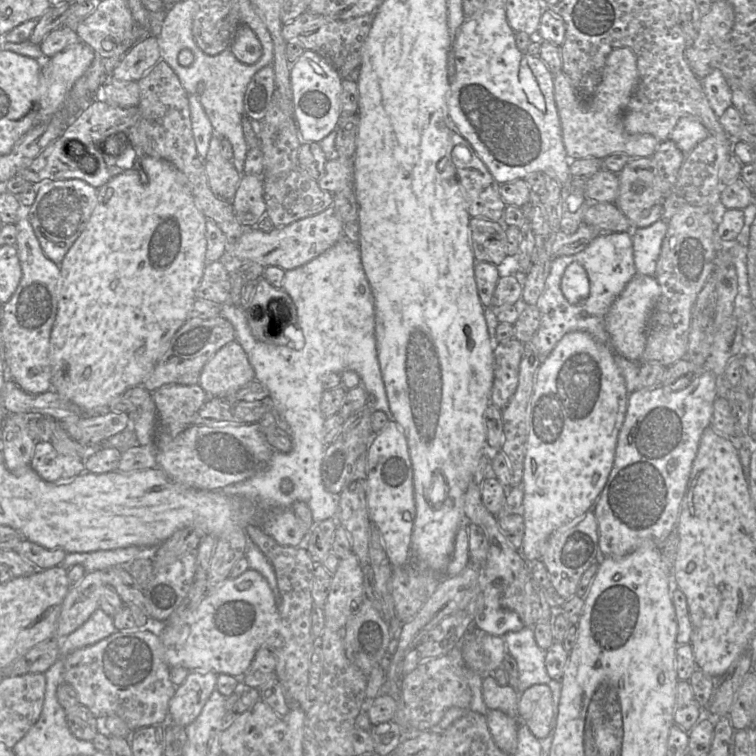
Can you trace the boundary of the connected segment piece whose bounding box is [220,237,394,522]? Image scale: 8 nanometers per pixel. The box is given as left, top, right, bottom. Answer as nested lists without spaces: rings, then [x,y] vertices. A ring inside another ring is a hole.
[[[343,237],[331,248],[306,264],[286,270],[282,289],[291,297],[297,309],[298,325],[304,336],[304,346],[300,349],[257,340],[252,335],[247,322],[246,309],[242,305],[225,303],[221,306],[220,315],[232,324],[235,330],[235,341],[247,354],[255,372],[255,380],[268,388],[272,409],[276,412],[278,421],[282,422],[290,432],[292,449],[287,453],[273,451],[269,463],[263,470],[246,480],[225,486],[221,491],[232,497],[249,499],[263,509],[291,508],[294,502],[302,501],[309,506],[313,521],[320,522],[328,518],[336,518],[339,510],[339,494],[331,493],[325,488],[321,475],[321,466],[327,449],[324,441],[326,417],[320,408],[321,398],[325,391],[323,377],[330,372],[355,371],[360,376],[361,385],[367,392],[366,404],[373,411],[385,412],[390,420],[394,420],[394,417],[389,406],[378,360],[374,297],[361,262],[358,243]],[[285,478],[290,479],[293,483],[293,488],[288,493],[284,493],[280,489],[280,483]]]

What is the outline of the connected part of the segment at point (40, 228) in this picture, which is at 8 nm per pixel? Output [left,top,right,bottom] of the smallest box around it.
[27,178,98,266]

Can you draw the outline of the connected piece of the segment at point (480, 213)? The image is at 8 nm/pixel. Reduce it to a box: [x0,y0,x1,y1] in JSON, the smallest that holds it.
[450,120,507,222]

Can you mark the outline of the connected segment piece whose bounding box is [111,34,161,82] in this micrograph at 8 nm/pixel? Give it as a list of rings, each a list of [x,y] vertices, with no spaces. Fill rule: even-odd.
[[[146,35],[120,60],[111,74],[118,81],[138,81],[161,60],[158,38]]]

